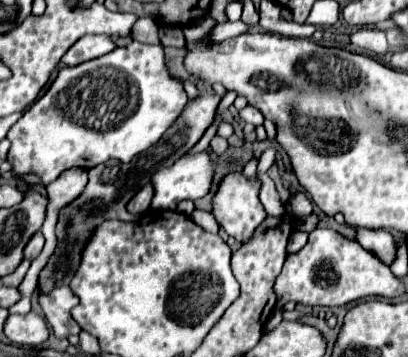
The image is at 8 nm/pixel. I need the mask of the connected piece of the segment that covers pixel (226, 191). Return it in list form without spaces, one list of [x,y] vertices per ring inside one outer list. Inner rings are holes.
[[[274,148],[264,150],[264,154],[262,154],[262,158],[258,162],[258,174],[254,178],[246,178],[242,172],[230,170],[222,178],[222,182],[218,186],[218,192],[212,198],[212,214],[216,216],[218,224],[228,232],[228,236],[232,236],[240,244],[244,244],[248,238],[252,238],[252,234],[256,232],[256,226],[260,226],[264,222],[264,218],[266,218],[266,210],[264,210],[264,206],[262,206],[262,202],[258,198],[260,196],[260,186],[262,186],[260,172],[266,172],[274,164],[274,158],[276,158]]]

